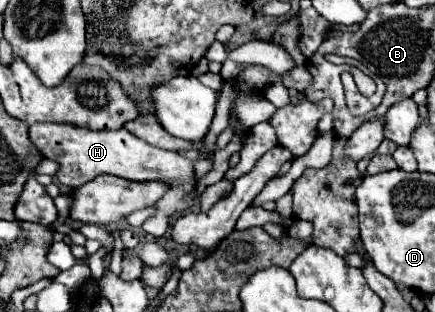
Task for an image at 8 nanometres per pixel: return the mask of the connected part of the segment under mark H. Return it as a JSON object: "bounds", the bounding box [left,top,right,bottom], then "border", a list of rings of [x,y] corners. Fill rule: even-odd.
{"bounds":[29,122,193,236],"border":[[[37,122],[29,126],[29,138],[45,154],[45,158],[55,160],[61,168],[55,174],[57,180],[67,188],[79,188],[93,180],[99,174],[113,174],[127,180],[165,180],[171,184],[171,190],[157,202],[157,214],[149,218],[143,224],[143,230],[151,236],[163,236],[169,218],[177,216],[177,212],[185,212],[193,202],[187,202],[183,196],[193,190],[193,162],[187,158],[181,158],[177,152],[155,148],[137,136],[133,136],[129,130],[89,130],[73,124],[57,124],[57,122]]]}

